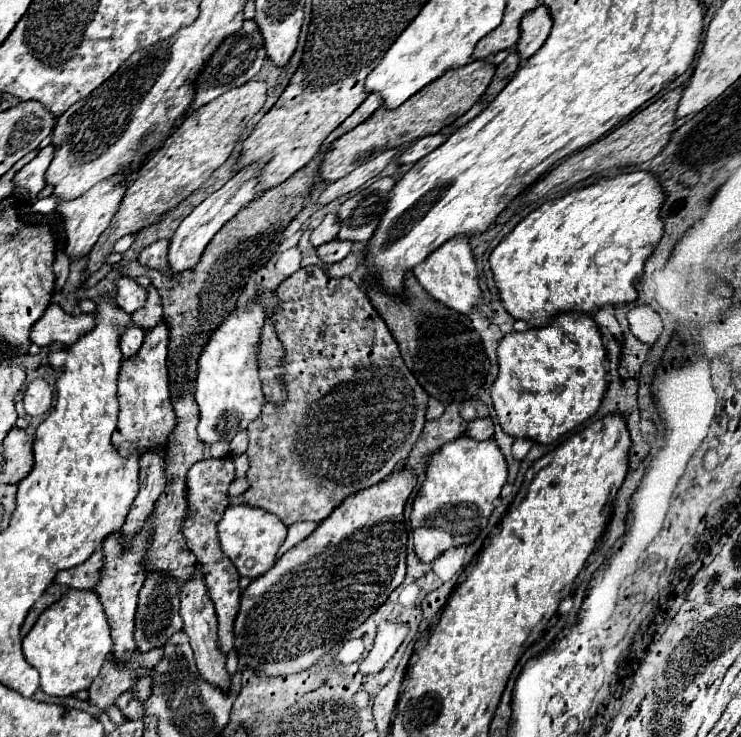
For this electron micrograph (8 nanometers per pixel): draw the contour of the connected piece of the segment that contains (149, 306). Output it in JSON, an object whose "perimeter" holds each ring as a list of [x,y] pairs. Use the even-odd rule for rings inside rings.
{"perimeter":[[[154,287],[148,289],[148,301],[142,309],[138,309],[134,315],[132,315],[132,321],[140,327],[154,327],[158,321],[162,319],[162,305],[160,305],[160,295]]]}

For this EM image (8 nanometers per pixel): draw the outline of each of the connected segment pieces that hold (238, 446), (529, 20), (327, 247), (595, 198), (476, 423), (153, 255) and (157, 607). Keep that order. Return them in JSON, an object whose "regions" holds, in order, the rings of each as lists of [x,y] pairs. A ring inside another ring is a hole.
{"regions":[[[[238,431],[236,437],[230,441],[230,453],[232,457],[238,457],[246,451],[246,445],[248,445],[248,433],[246,431]]],[[[538,5],[522,19],[522,25],[520,25],[522,33],[518,41],[518,51],[522,59],[532,57],[540,49],[540,45],[550,33],[550,27],[552,27],[552,15],[544,5]]],[[[334,239],[334,241],[328,241],[320,247],[316,247],[316,253],[324,265],[334,265],[334,263],[342,261],[352,251],[352,247],[354,247],[354,241]]],[[[632,171],[626,175],[598,179],[588,187],[572,189],[562,197],[546,201],[542,207],[524,217],[490,255],[490,269],[494,273],[506,311],[514,319],[528,321],[528,327],[540,327],[548,323],[548,317],[560,311],[592,313],[608,303],[622,305],[634,301],[634,281],[644,271],[646,259],[654,253],[664,235],[664,223],[660,219],[660,209],[664,201],[666,195],[662,185],[656,183],[656,175],[648,171]],[[608,245],[626,247],[630,259],[626,263],[612,261],[608,265],[596,265],[596,253]]],[[[490,417],[474,419],[468,423],[468,435],[476,441],[488,441],[494,437],[494,421]]],[[[160,239],[160,241],[154,241],[152,245],[148,245],[148,247],[140,253],[140,257],[138,257],[140,265],[150,267],[150,269],[156,269],[156,271],[160,271],[162,275],[174,277],[174,271],[168,269],[168,245],[170,245],[168,239]]],[[[146,573],[142,589],[138,593],[138,607],[136,607],[136,625],[134,625],[134,639],[140,651],[148,651],[160,647],[172,633],[182,629],[180,621],[180,601],[178,601],[178,581],[168,577],[168,573]]]]}

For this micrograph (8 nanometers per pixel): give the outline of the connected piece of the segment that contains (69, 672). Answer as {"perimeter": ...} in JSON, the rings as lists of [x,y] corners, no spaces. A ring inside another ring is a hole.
{"perimeter":[[[68,589],[52,603],[34,623],[34,629],[24,637],[24,655],[40,673],[40,687],[48,695],[66,697],[80,689],[88,689],[100,673],[102,663],[112,653],[110,621],[94,591]]]}

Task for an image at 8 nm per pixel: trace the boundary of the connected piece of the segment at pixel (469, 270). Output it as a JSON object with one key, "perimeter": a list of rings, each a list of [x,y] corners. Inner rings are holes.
{"perimeter":[[[458,237],[456,241],[444,243],[440,249],[436,249],[432,255],[428,255],[424,259],[424,263],[416,265],[414,275],[418,279],[418,283],[442,305],[446,305],[448,309],[462,313],[462,315],[470,315],[474,309],[478,309],[480,301],[482,301],[482,289],[478,283],[478,271],[476,271],[476,263],[468,245],[468,239]]]}

